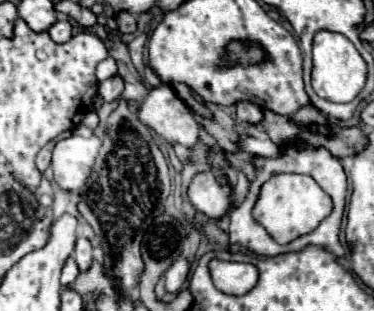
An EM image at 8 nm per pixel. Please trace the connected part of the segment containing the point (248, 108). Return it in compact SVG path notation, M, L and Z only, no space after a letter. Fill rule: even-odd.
M240 102L236 104L236 118L244 126L256 126L262 118L262 110L252 102Z

